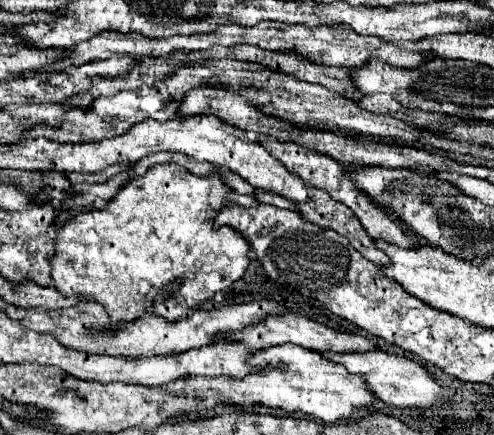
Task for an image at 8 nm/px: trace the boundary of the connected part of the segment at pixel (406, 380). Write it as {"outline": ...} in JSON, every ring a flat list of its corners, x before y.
{"outline":[[372,348,366,352,320,352,322,358,342,364,348,372,358,374,366,380,366,386,376,394,378,400,382,400,388,406,398,406,398,408,428,408,436,402,444,402,444,386,440,386,432,376,422,368,420,364,404,358,404,356,394,356,384,350]]}

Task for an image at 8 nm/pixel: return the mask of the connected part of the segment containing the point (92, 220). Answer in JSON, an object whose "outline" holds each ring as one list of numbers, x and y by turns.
{"outline":[[158,164,158,166,152,166,148,168,148,172,140,178,134,178,130,180,126,186,120,188,120,192,108,202,108,206,104,210,90,210,90,212,82,212,78,216,74,216,72,220,68,220,56,234,56,242,54,242,54,256,50,260,52,264,52,280,54,280,54,288,58,292,62,292,64,296,74,296,74,298,86,298,86,300,94,300,94,302,100,302,110,318,110,326,106,330,110,332,116,332,118,326,122,322,134,322,138,318,142,318,146,312,148,314,154,314,154,316,162,316,170,322,174,320,182,320,186,318,194,306,206,302,208,298,212,298,216,292,220,290,226,290,230,288,236,280,240,280,250,264,250,258,248,258,248,252,250,252,250,244,248,240,238,234,234,228,228,228,228,226,222,226,222,228,214,228,212,222,214,222,214,216,216,216,216,210,222,208,224,204,228,204,226,200,226,194,230,194,232,190,222,182,222,178,218,174,214,176,208,176,208,178,200,178,200,176,194,176,190,174,186,168,178,166,178,164]]}

